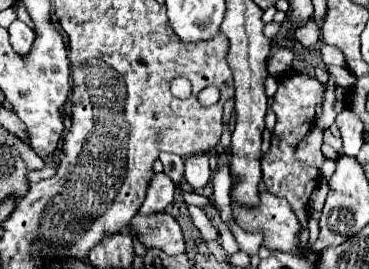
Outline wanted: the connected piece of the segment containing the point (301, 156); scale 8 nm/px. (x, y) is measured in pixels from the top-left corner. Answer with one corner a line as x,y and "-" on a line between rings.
314,125
306,135
304,139
296,145
296,159
300,163
306,163
314,169
320,169
322,163
324,163
324,155
320,151
320,145
322,145
322,133
324,129

